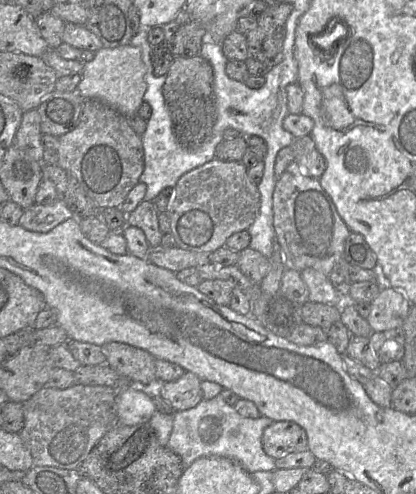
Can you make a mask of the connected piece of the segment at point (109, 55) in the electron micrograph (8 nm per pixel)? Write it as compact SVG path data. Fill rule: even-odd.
M128 44L116 48L102 47L96 51L94 58L83 65L77 90L84 99L101 100L123 116L134 116L138 115L139 107L144 101L146 88L141 50Z

